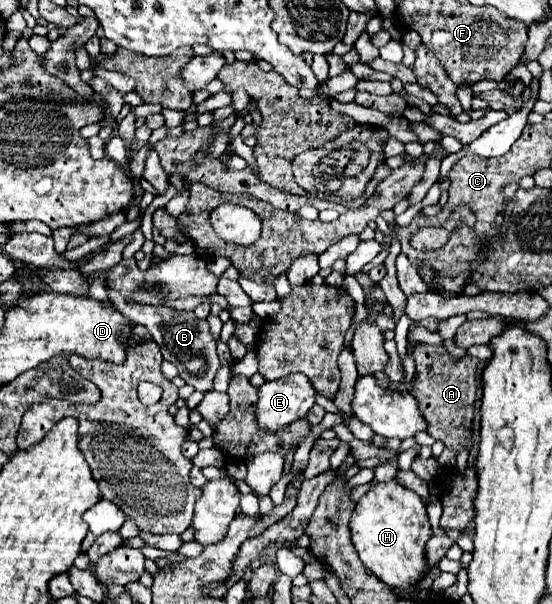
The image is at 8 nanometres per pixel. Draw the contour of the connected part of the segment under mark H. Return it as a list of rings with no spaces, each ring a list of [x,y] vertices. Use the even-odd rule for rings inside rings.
[[[397,481],[389,483],[371,483],[371,491],[367,491],[351,515],[351,535],[353,545],[359,553],[363,565],[385,585],[389,587],[409,587],[417,581],[425,579],[427,559],[425,559],[425,543],[433,535],[425,505],[419,495],[405,489]]]

